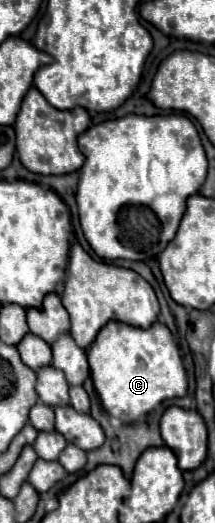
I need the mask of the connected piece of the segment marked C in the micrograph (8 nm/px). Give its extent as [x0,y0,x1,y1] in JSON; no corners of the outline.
[87,321,187,423]

